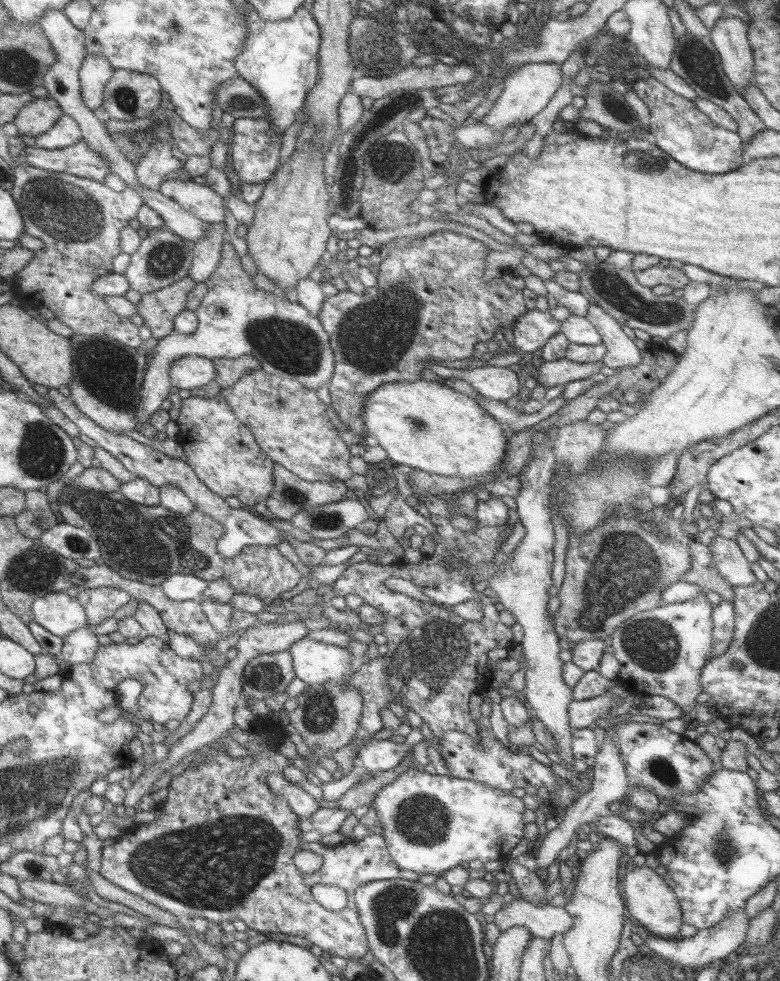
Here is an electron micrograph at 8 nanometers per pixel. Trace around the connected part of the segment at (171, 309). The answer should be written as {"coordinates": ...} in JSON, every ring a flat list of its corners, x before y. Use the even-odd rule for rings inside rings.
{"coordinates":[[186,275,184,278,173,282,170,287,160,288,156,292,142,294,142,299,136,305,136,314,139,314,143,318,143,324,150,328,152,337,161,339,174,331,174,318,178,316,178,313,186,309,188,292,194,290,196,283,192,277]]}

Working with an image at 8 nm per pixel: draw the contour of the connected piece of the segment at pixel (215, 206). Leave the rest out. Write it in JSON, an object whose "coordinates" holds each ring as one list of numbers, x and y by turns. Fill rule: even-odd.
{"coordinates":[[169,179,160,185,158,190,202,223,220,224,226,219,224,199,208,185,201,185,194,180]]}

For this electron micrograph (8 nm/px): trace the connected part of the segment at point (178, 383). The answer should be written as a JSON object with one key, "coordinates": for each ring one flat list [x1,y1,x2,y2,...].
{"coordinates":[[183,356,170,366,170,382,179,390,192,390,215,380,216,368,212,360,201,356]]}

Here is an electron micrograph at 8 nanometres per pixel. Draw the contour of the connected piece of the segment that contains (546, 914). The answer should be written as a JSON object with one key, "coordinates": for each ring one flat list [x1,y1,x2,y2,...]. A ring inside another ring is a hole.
{"coordinates":[[515,898,510,904,501,906,494,915,493,922,501,932,511,926,524,926,532,937,551,939,571,925,571,916,564,907]]}

